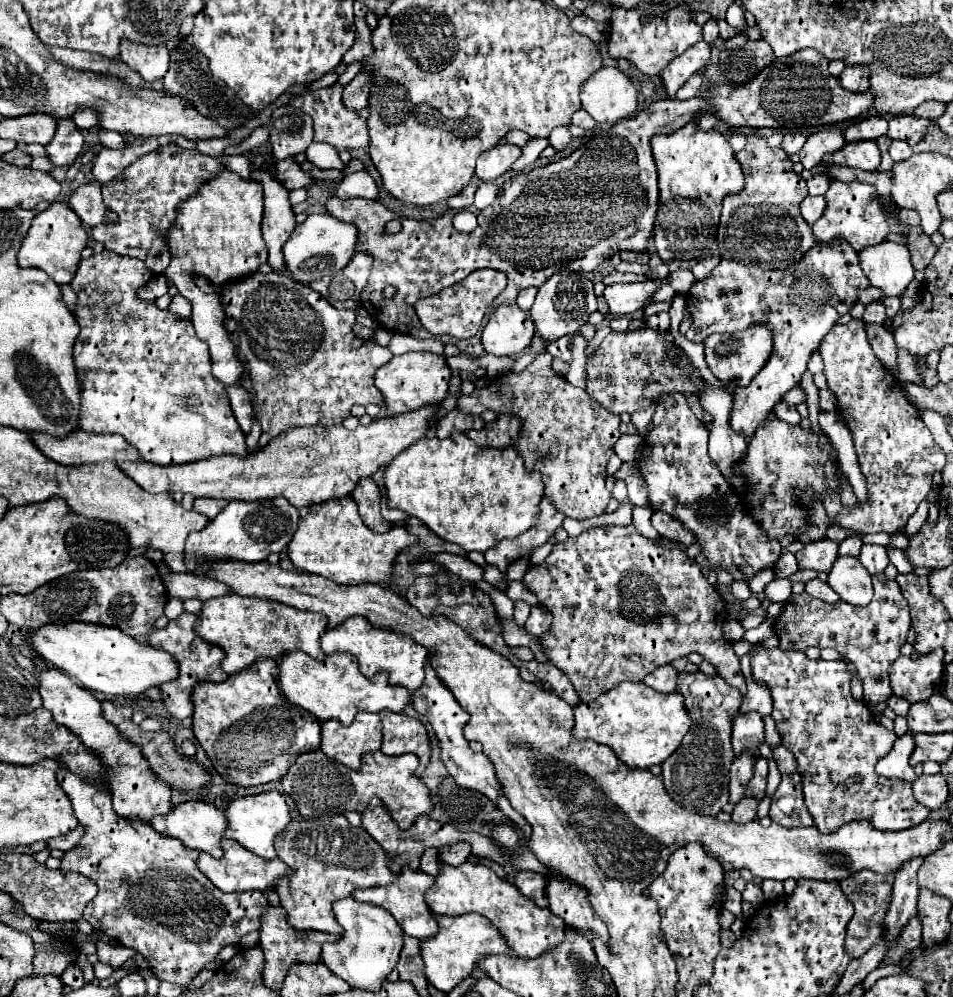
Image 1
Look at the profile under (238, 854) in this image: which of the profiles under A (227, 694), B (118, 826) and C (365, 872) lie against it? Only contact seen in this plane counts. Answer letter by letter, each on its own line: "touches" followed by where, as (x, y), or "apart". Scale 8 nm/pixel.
A: apart
B: touches (217, 886)
C: touches (284, 875)

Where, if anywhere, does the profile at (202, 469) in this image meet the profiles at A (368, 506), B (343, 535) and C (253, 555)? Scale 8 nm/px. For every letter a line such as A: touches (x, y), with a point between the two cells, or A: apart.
A: touches (357, 482)
B: touches (326, 501)
C: touches (268, 498)

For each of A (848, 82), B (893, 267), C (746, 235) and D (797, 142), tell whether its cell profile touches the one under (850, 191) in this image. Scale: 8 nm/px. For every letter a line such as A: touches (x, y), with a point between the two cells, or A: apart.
A: apart
B: touches (871, 244)
C: touches (813, 233)
D: apart

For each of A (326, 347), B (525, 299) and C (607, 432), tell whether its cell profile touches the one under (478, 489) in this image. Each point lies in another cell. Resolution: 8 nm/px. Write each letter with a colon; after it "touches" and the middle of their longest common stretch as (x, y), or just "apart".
A: apart
B: apart
C: touches (530, 469)

